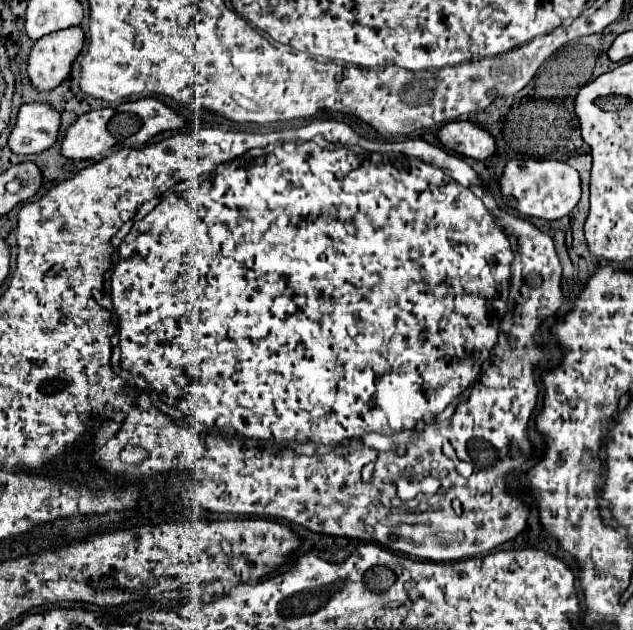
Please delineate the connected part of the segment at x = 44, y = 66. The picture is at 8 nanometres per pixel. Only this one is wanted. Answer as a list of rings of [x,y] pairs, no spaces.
[[[80,26],[64,28],[36,40],[28,58],[28,76],[36,90],[56,88],[72,68],[72,62],[84,46],[84,32]]]

